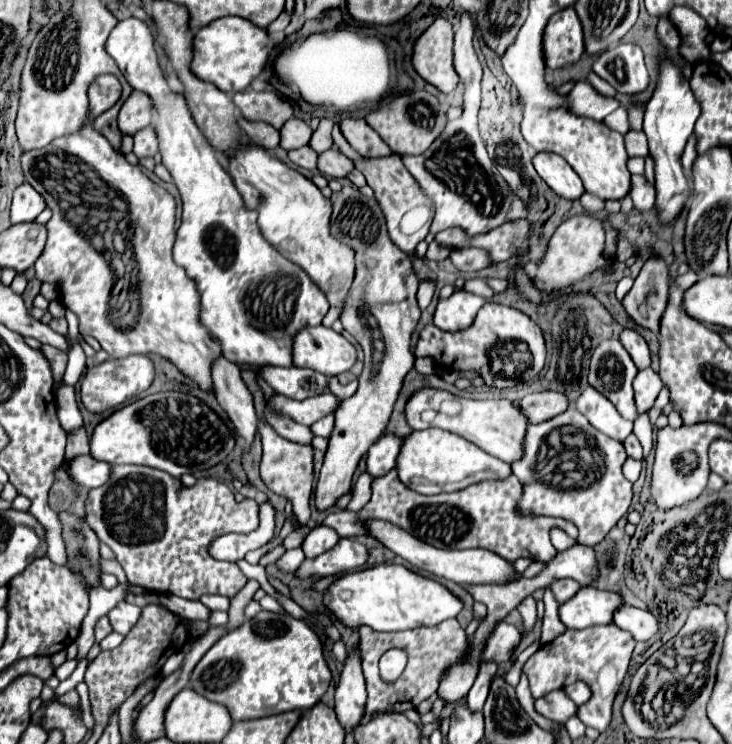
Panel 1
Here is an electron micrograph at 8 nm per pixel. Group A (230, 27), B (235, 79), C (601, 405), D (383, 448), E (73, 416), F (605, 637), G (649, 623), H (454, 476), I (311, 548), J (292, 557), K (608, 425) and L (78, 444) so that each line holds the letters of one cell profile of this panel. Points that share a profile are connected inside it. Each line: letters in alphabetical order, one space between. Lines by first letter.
A B
C K
D
E
F
G
H
I
J
L

